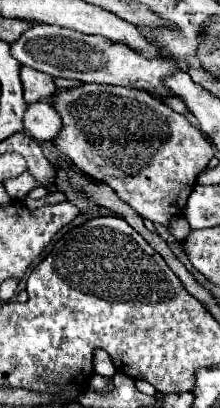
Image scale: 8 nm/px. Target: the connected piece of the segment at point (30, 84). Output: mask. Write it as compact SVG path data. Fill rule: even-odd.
M22 66L22 84L24 84L24 98L26 102L40 102L40 100L50 100L58 88L54 84L54 78L48 74L42 74L34 68Z

